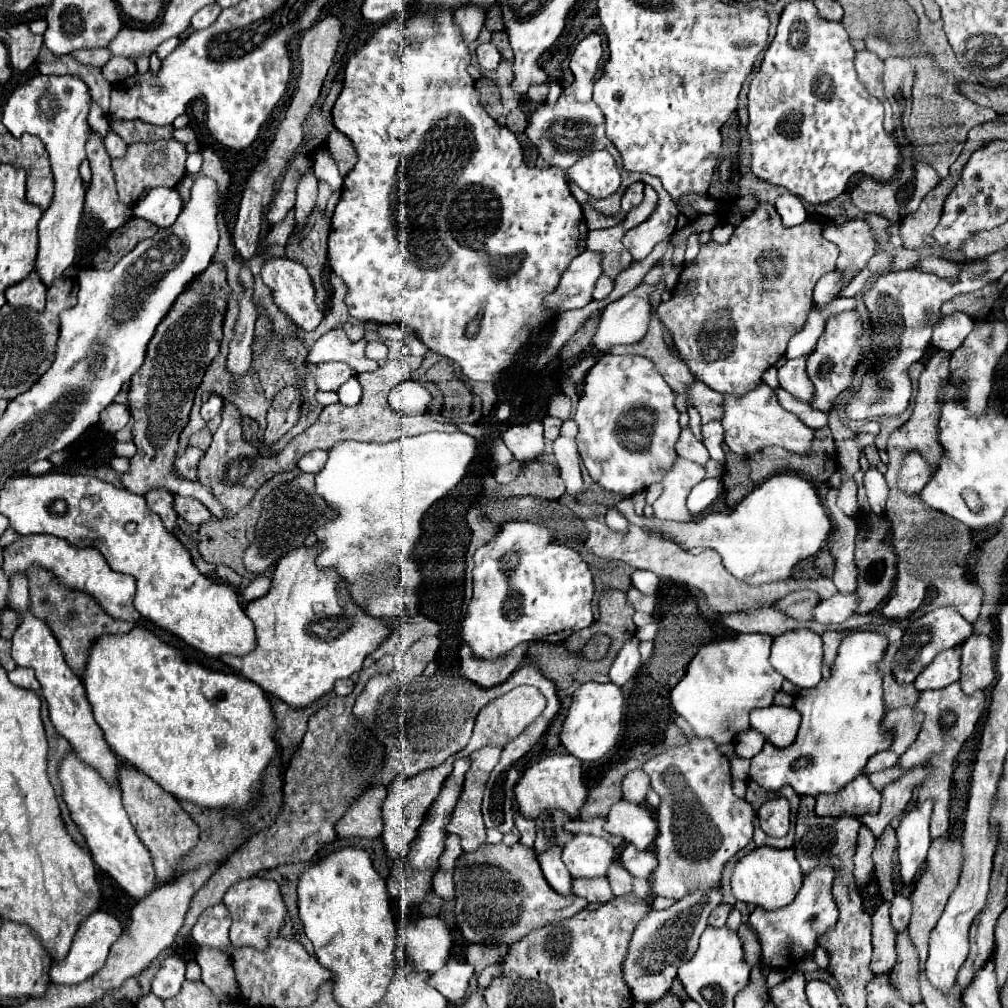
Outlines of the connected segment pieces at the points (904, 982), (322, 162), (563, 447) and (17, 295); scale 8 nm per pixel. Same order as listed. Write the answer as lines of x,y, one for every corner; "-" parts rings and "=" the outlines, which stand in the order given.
905,932
897,934
897,962
891,970
891,980
899,994
909,1002
915,1004
921,1000
919,994
919,956
915,954
915,946
=
319,146
319,150
315,152
315,178
319,182
327,182
335,190
341,188
341,182
343,182
339,170
335,166
335,160
325,146
=
559,436
553,442
553,452
555,452
557,468
565,482
567,494
571,494
571,496
579,494
583,490
583,482
581,482
581,456
579,456
575,438
=
33,270
25,280
17,282
15,286
9,286
5,298
11,306
33,308
41,312
45,308
45,294
47,294
47,286
43,286
37,270

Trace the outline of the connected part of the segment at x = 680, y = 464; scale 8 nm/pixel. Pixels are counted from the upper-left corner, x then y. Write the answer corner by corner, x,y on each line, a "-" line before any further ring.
677,458
671,470
667,470
663,476
663,494
653,504
653,516
661,520
691,522
693,516
689,514
685,500
691,488
703,478
705,478
703,466

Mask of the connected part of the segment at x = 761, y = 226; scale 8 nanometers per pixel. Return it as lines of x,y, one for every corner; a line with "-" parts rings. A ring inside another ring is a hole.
759,202
725,244
709,240
701,246
697,258
683,266
671,290
671,300
657,306
657,316
671,332
677,352
699,382
721,394
743,396
751,392
753,386
759,386
763,372
785,356
789,338
803,330
813,308
813,288
817,280
837,268
839,248
823,238
821,228
819,218
807,218
799,226
785,228
775,206
771,202
-
715,314
719,314
723,322
715,322

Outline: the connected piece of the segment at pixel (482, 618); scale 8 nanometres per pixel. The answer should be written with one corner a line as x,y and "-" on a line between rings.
505,522
501,526
501,530
487,542
483,544
477,552
475,552
475,568
473,568
473,598
467,606
467,616
463,620
463,640
471,646
473,654
477,658
483,658
483,660
495,660
503,654
507,654
507,650
515,648
517,644
521,642
533,642
533,640
543,640
543,642
565,642
567,636
571,636
573,632
577,630
583,630
587,626
591,626
593,622
593,610
591,610
591,600
593,600
593,576
591,576
591,570
587,566
587,562
571,548
563,546
563,544
557,544
553,538
551,538
551,532
539,524
531,524
531,522

